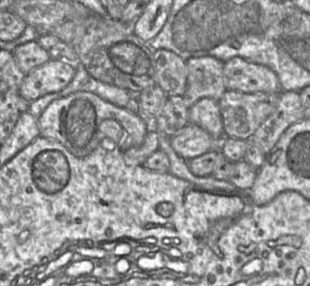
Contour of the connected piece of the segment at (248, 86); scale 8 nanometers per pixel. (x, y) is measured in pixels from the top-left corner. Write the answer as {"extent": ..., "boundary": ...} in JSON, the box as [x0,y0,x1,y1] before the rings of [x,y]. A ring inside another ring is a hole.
{"extent":[223,57,283,94],"boundary":[[[233,57],[224,62],[223,75],[229,90],[269,94],[283,92],[279,78],[272,69],[242,57]]]}

